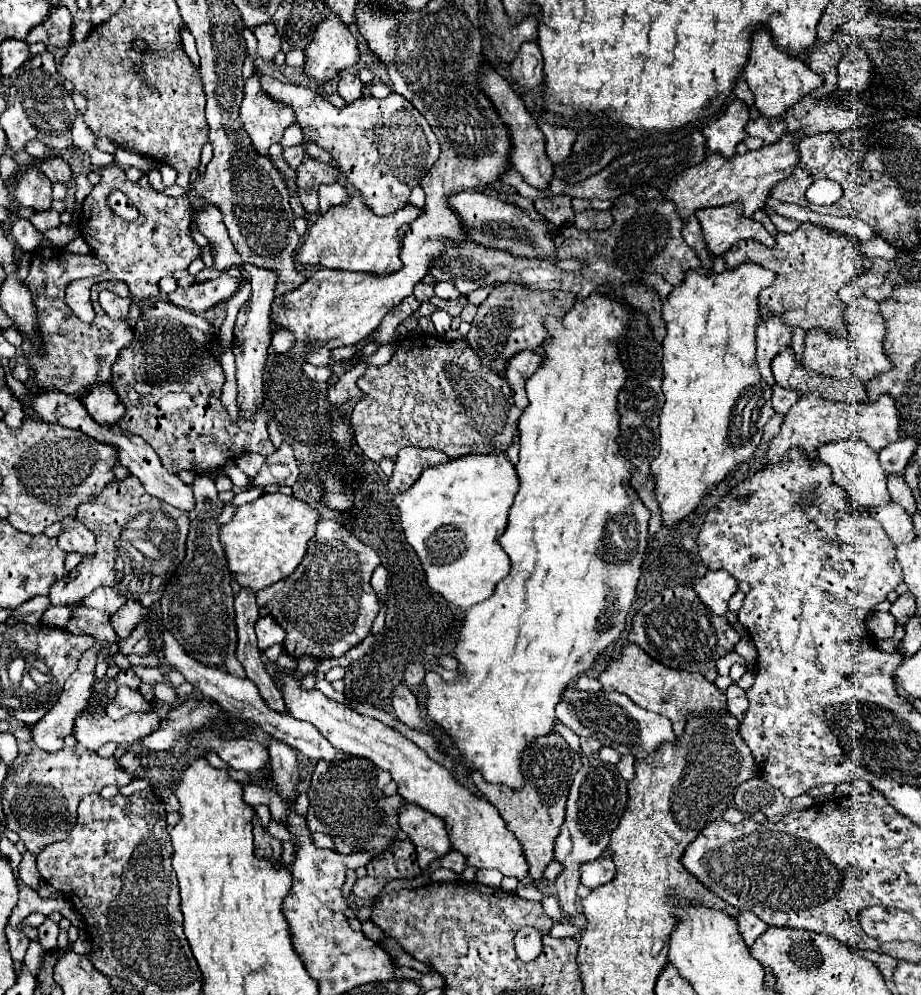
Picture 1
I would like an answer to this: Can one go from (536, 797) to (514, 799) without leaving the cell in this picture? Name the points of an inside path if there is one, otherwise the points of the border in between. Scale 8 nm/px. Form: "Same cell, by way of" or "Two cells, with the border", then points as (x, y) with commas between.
Same cell, by way of (517, 804)

